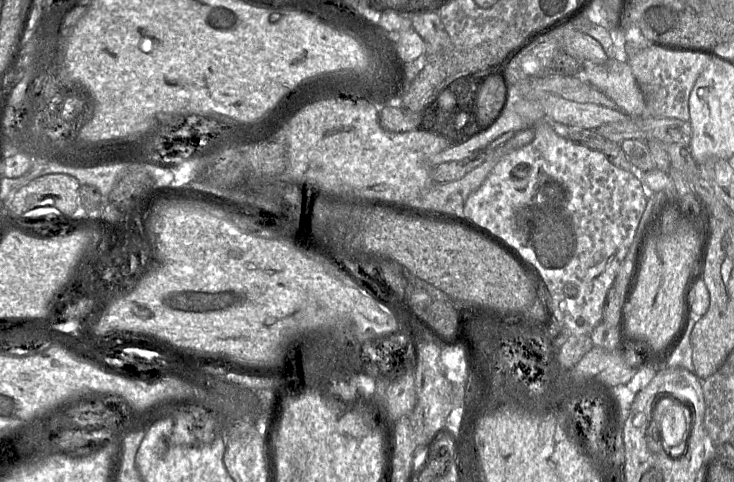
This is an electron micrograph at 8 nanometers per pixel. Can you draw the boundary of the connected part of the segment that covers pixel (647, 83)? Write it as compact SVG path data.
M656 43L634 56L629 56L628 64L645 97L646 115L690 121L689 96L699 74L711 57L711 52L707 50L669 50Z

